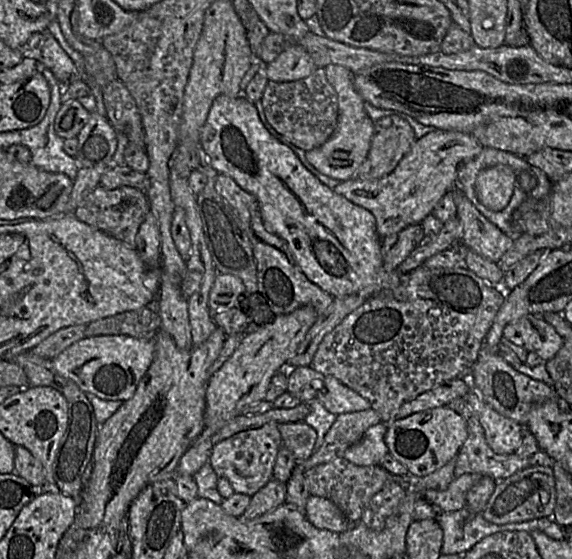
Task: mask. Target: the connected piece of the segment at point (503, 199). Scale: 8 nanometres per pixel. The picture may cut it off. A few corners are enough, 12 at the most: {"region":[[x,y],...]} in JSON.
{"region":[[487,167],[476,196],[498,212],[508,206],[517,177],[510,167]]}

